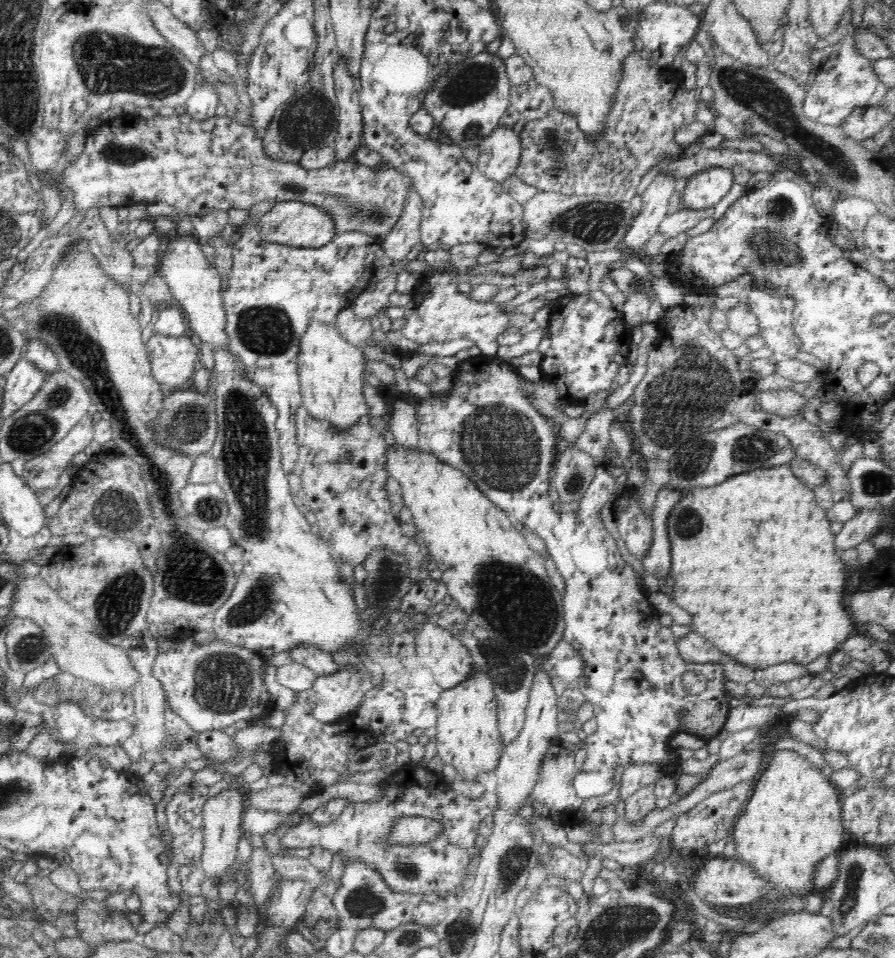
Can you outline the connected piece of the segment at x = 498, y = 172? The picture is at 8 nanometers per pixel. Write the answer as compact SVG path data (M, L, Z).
M498 126L480 141L471 155L477 168L488 179L500 183L515 174L522 153L521 136L513 127Z

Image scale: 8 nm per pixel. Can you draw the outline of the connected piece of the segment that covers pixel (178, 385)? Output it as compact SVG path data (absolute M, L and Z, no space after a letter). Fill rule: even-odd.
M148 330L145 347L151 373L165 390L182 390L200 376L199 353L203 349L190 334L166 336Z

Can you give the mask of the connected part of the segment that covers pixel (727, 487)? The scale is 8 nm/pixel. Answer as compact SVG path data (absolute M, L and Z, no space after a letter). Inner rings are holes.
M790 464L736 474L732 478L728 478L724 484L718 484L714 488L694 487L685 491L682 494L682 500L672 508L672 512L669 512L668 515L667 534L672 544L671 582L668 592L675 603L692 617L693 631L699 637L708 640L722 653L728 654L734 661L754 670L765 669L781 662L808 665L810 662L818 660L820 656L832 655L836 650L839 650L849 637L858 632L848 611L846 601L848 590L844 586L844 584L850 585L854 582L855 570L851 559L846 559L839 553L836 554L835 534L833 534L833 530L830 530L831 521L824 514L823 506L819 503L812 486L797 476L790 468Z

